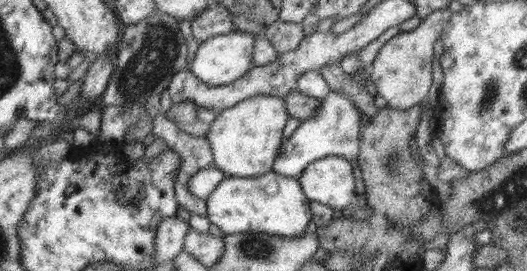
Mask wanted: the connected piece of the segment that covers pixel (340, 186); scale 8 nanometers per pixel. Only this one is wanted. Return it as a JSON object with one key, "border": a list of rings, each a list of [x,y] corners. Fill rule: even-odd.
{"border":[[[342,156],[311,162],[298,178],[303,194],[314,202],[346,213],[355,203],[354,167]]]}

